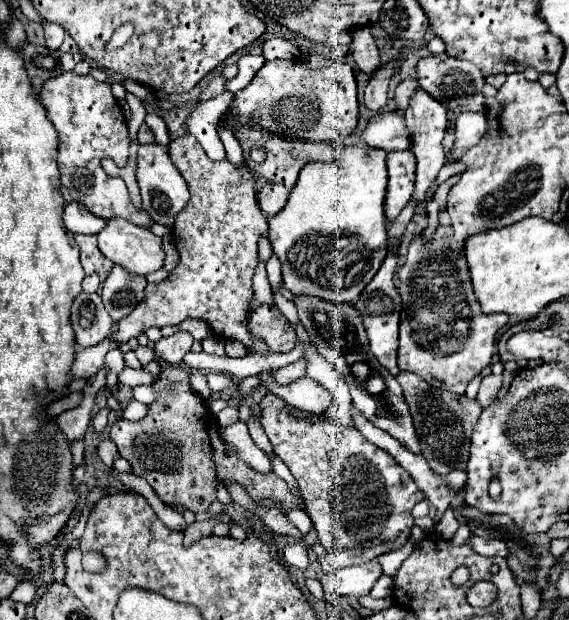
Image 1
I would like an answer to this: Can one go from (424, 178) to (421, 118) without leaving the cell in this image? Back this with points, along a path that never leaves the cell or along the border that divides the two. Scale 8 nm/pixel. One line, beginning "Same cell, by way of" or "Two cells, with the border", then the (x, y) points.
Same cell, by way of (428, 147)

